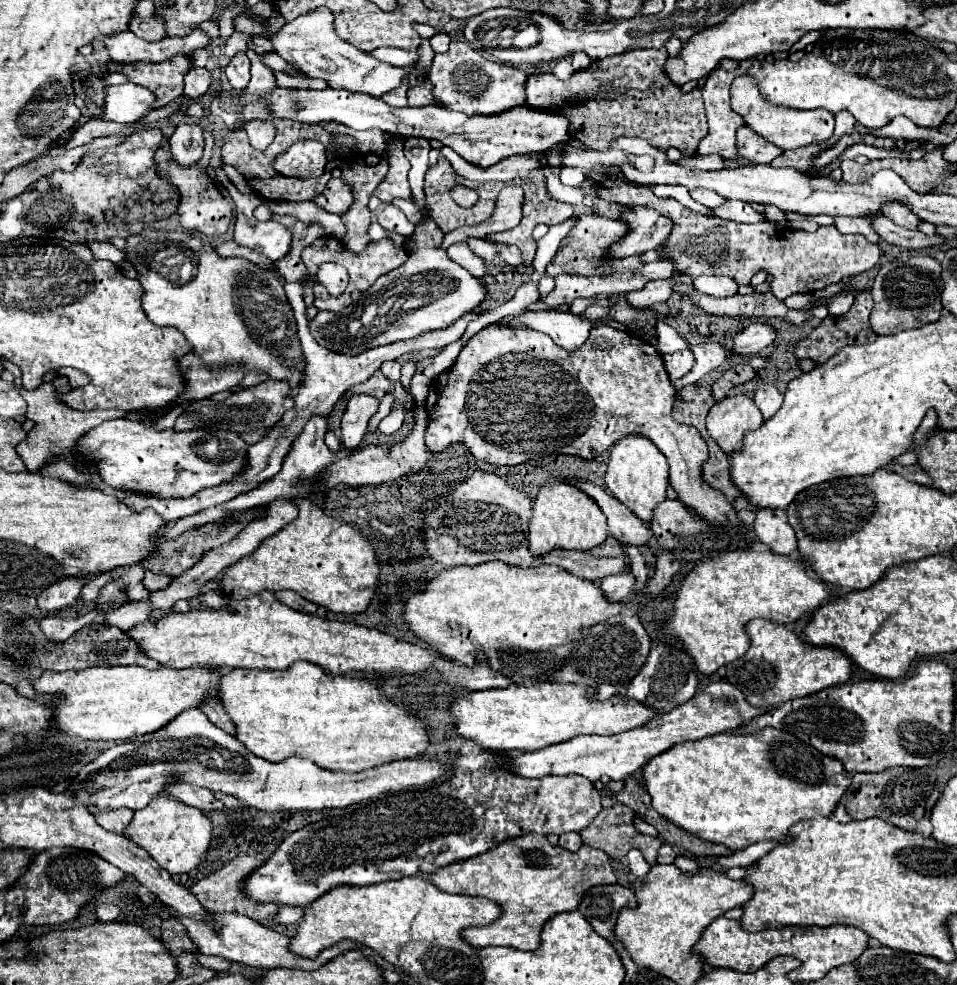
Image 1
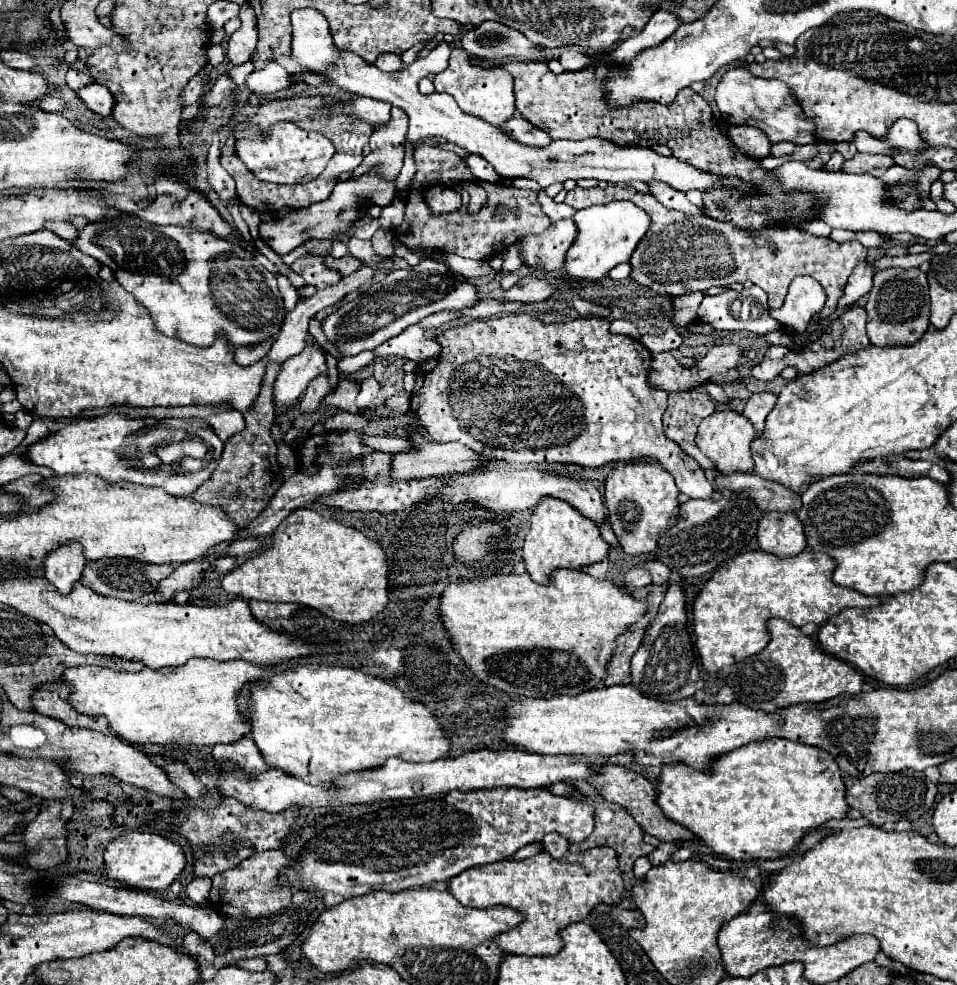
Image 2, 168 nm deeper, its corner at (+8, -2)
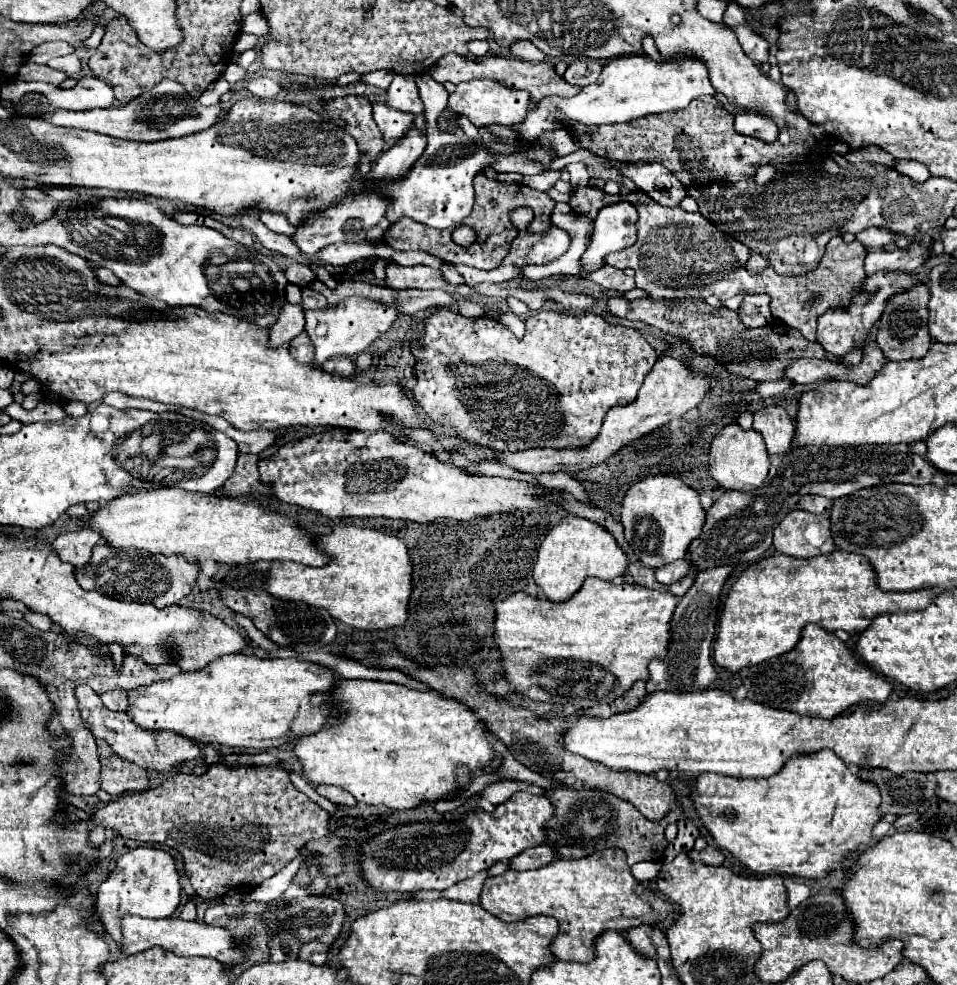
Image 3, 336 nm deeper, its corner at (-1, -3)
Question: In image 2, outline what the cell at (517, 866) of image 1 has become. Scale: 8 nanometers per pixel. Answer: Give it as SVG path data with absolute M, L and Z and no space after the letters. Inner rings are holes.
M598 846L586 852L570 852L562 860L554 860L542 850L524 860L500 860L488 866L474 866L472 870L464 870L464 874L448 880L448 892L464 906L488 908L502 904L524 914L524 922L520 922L516 930L508 930L494 938L506 954L554 956L564 946L558 930L584 920L600 902L618 904L624 896L624 884L616 852L608 846Z

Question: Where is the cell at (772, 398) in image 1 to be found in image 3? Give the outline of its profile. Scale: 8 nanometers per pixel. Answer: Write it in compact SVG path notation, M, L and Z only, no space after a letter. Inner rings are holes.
M769 405L759 409L753 417L753 429L761 433L769 455L783 455L791 449L795 425L783 407Z

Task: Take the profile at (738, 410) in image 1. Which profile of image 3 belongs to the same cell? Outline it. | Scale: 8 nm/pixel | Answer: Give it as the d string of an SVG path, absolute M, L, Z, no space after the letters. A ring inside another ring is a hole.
M737 423L725 425L721 433L713 437L713 443L709 447L709 467L711 477L719 483L721 489L733 489L733 491L753 491L757 489L769 471L769 453L765 449L763 437L757 431L743 431ZM715 463L719 467L715 467Z

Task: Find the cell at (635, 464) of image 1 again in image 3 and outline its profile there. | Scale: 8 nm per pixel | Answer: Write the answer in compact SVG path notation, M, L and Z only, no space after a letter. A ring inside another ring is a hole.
M655 475L655 477L647 477L647 479L631 485L631 489L627 491L627 495L623 499L621 523L625 527L625 539L633 547L639 561L645 567L655 569L655 567L673 563L677 559L685 559L691 541L697 539L697 535L701 535L701 531L703 531L705 509L701 507L699 493L695 489L691 489L689 485L685 485L681 479L677 479L673 475Z

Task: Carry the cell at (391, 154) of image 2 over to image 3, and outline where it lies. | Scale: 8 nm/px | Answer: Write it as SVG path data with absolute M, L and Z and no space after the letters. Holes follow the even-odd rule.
M373 103L373 119L377 127L383 133L383 139L387 145L395 145L413 125L415 117L411 113L403 111L393 111L385 103Z

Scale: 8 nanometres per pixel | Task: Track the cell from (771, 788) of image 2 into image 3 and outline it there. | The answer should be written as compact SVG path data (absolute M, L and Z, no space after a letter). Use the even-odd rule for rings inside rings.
M823 749L815 755L791 757L785 767L767 779L735 779L719 773L703 773L693 793L693 803L703 825L709 829L715 843L733 853L745 867L755 873L779 873L805 879L825 879L835 863L845 861L859 845L869 845L873 827L881 821L881 793L875 783L853 775L841 757Z

